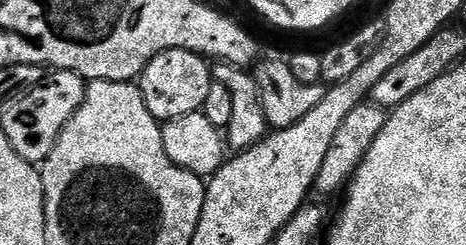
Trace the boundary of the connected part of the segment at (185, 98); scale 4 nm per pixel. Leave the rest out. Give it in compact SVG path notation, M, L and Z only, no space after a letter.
M177 48L158 54L144 67L138 78L138 87L146 102L146 110L150 110L153 118L161 122L201 111L213 83L212 69L205 57Z

